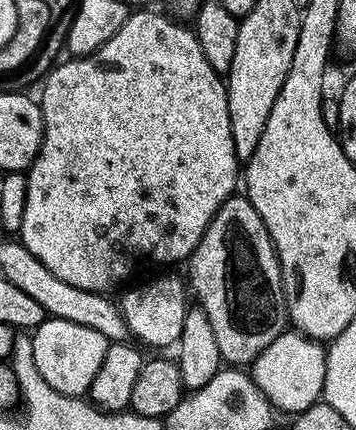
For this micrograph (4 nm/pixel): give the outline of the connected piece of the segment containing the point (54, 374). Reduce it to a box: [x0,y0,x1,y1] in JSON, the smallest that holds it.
[29,317,108,397]

